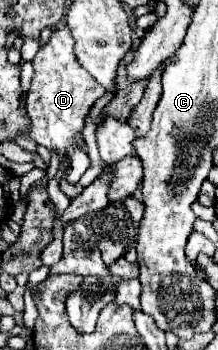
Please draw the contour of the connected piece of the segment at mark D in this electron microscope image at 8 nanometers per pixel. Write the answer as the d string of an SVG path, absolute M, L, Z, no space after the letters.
M60 26L52 32L50 40L38 50L32 60L34 76L32 86L28 90L28 116L32 120L30 138L36 144L46 146L50 152L58 152L60 158L68 154L68 148L82 148L84 144L76 144L76 134L84 128L84 118L90 112L90 106L106 94L106 90L92 80L92 76L74 60L74 38L70 36L70 28Z

